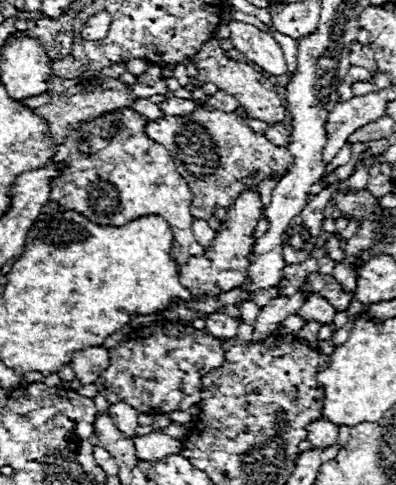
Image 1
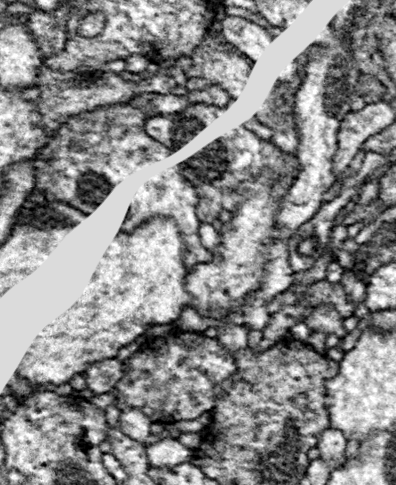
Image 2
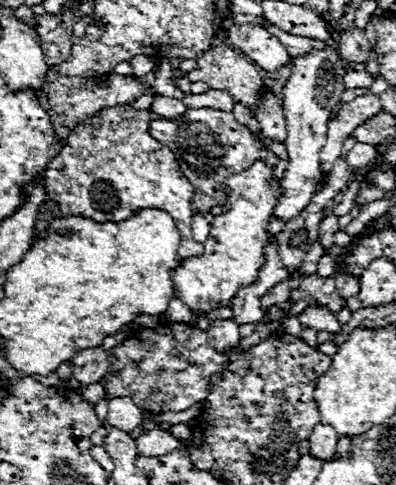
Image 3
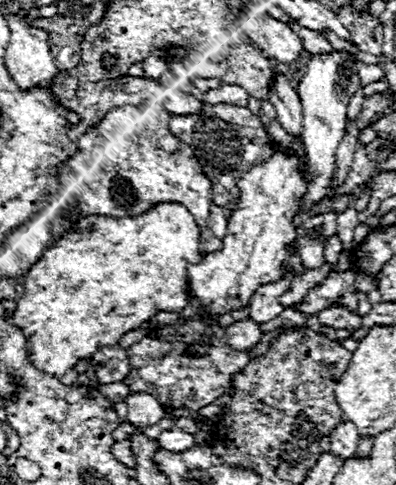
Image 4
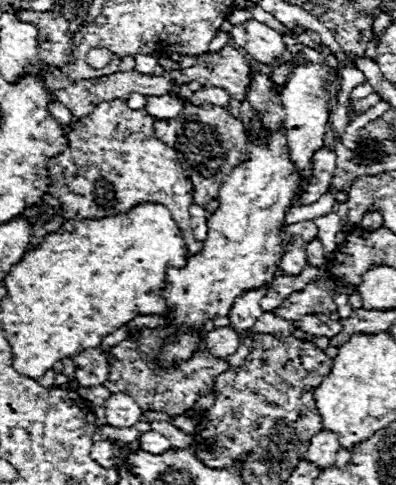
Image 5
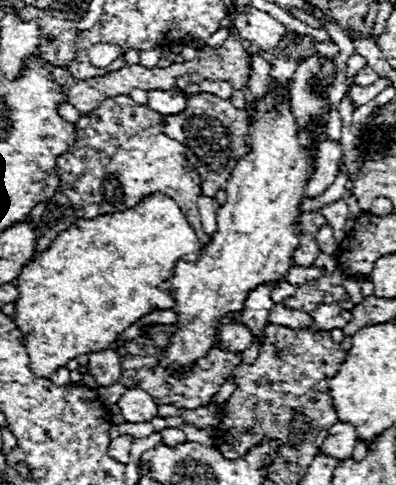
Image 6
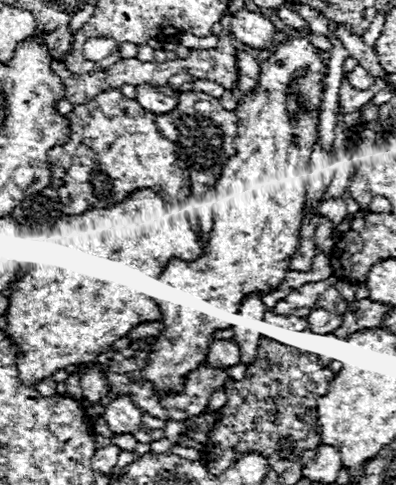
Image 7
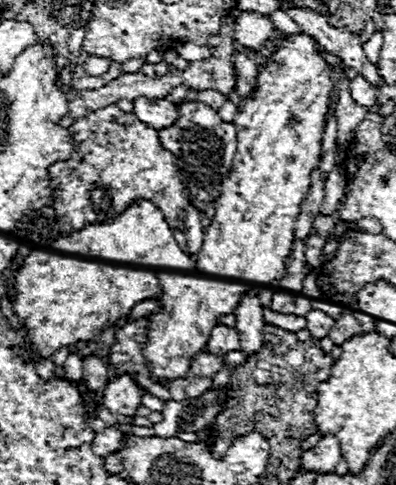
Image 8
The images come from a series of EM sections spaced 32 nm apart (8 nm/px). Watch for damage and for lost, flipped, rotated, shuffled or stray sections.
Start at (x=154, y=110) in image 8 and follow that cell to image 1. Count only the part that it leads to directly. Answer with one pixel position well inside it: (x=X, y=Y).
(x=173, y=107)

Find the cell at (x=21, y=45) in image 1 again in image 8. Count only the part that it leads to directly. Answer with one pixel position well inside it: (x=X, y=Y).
(x=12, y=38)

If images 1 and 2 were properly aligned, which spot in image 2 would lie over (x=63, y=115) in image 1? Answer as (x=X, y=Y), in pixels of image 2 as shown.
(x=54, y=108)

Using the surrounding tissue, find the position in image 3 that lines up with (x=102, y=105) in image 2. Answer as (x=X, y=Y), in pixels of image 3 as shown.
(x=107, y=109)

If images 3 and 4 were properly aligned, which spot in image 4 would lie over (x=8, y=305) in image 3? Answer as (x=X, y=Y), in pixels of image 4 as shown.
(x=27, y=304)

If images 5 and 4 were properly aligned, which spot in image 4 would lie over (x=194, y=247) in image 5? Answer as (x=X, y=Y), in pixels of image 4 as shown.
(x=213, y=243)

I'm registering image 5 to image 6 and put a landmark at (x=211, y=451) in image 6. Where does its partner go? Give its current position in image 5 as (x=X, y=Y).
(x=193, y=458)

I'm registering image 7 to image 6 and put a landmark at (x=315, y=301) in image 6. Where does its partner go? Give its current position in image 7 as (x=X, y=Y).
(x=309, y=305)

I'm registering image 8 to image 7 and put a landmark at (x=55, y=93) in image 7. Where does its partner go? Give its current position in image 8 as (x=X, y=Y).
(x=54, y=108)

